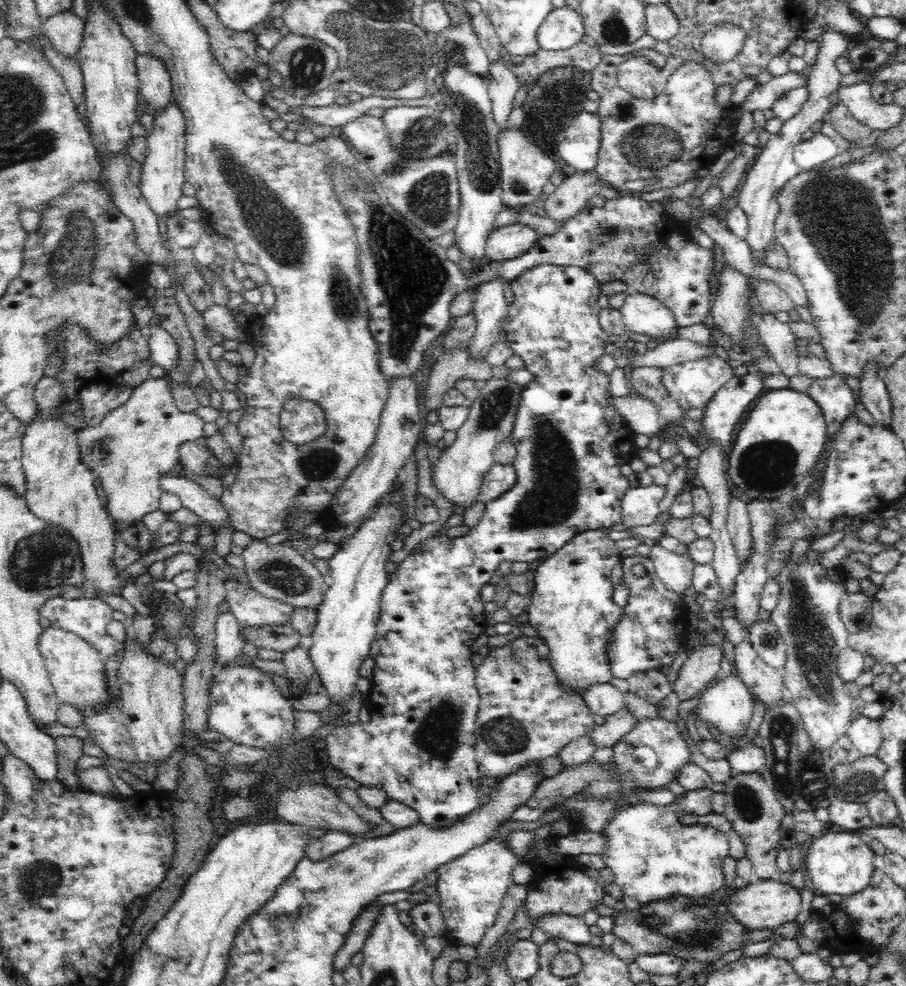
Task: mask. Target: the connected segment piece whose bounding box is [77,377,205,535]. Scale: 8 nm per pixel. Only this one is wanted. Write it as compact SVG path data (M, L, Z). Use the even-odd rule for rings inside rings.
M150 377L132 391L130 398L124 401L122 406L108 412L100 424L79 429L77 443L81 463L92 471L96 479L101 480L107 499L106 511L112 520L116 535L120 529L129 524L133 525L133 522L141 520L148 512L159 509L163 493L160 487L160 476L176 466L179 461L178 448L182 442L194 442L204 436L202 431L204 424L202 416L195 413L186 414L176 407L168 381L164 377Z

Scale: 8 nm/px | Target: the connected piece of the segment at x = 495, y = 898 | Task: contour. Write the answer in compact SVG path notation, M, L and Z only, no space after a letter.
M488 839L437 868L436 890L447 927L446 938L454 940L456 945L479 944L484 933L495 923L502 900L512 884L512 871L518 863L517 856L508 847Z

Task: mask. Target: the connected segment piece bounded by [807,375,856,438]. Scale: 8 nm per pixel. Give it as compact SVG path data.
M838 375L813 379L807 393L822 409L827 424L827 438L837 434L847 417L855 415L854 392Z

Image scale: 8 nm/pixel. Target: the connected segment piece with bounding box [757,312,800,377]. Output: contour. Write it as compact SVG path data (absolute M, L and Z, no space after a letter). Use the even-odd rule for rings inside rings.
M758 312L757 329L765 348L777 362L781 372L788 377L798 375L800 356L794 343L797 336L790 330L788 323L778 321L775 314Z

